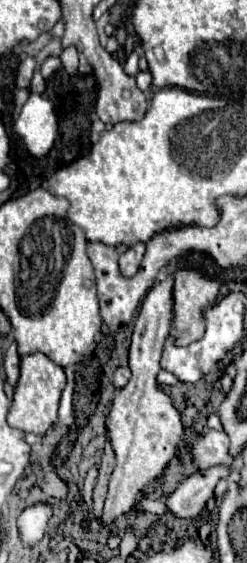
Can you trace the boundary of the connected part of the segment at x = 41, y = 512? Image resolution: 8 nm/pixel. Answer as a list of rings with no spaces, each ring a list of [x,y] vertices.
[[[50,505],[26,507],[24,515],[18,519],[18,529],[20,529],[20,535],[22,535],[22,543],[28,545],[28,547],[36,545],[44,537],[50,517],[52,517],[52,507]]]

